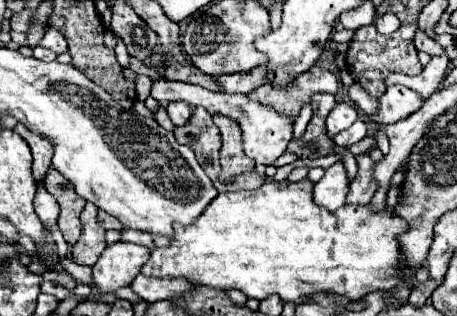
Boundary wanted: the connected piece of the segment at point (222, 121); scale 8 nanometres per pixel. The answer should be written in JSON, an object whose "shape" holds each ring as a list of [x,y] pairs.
{"shape":[[[214,114],[214,124],[220,128],[222,134],[222,150],[220,150],[222,180],[230,180],[232,176],[254,170],[255,162],[244,154],[242,148],[240,124],[222,114]]]}

